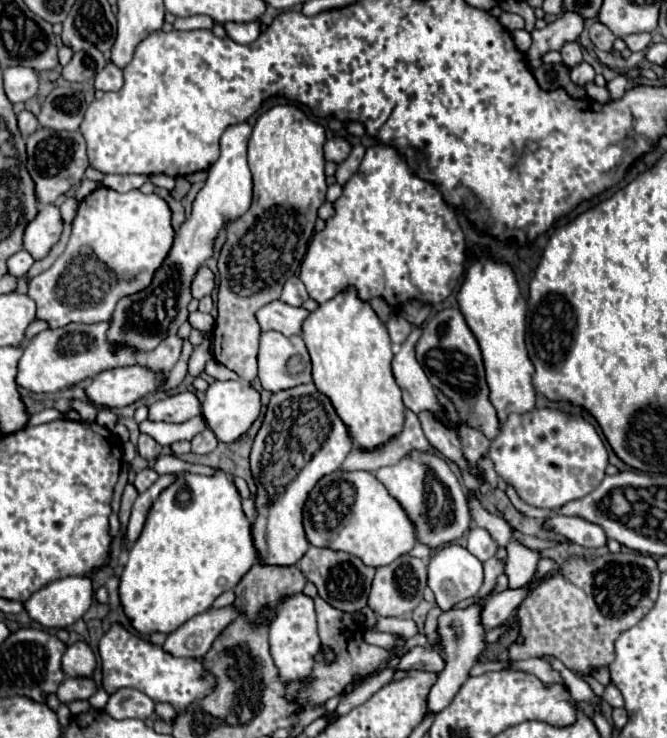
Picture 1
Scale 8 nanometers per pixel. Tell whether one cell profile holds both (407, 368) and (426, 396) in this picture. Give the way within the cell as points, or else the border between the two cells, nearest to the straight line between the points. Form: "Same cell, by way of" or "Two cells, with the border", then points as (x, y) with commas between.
Same cell, by way of (416, 383)

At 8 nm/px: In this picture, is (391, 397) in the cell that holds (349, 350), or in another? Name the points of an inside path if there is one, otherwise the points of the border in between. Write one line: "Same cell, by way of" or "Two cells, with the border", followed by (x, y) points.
Same cell, by way of (366, 384)

